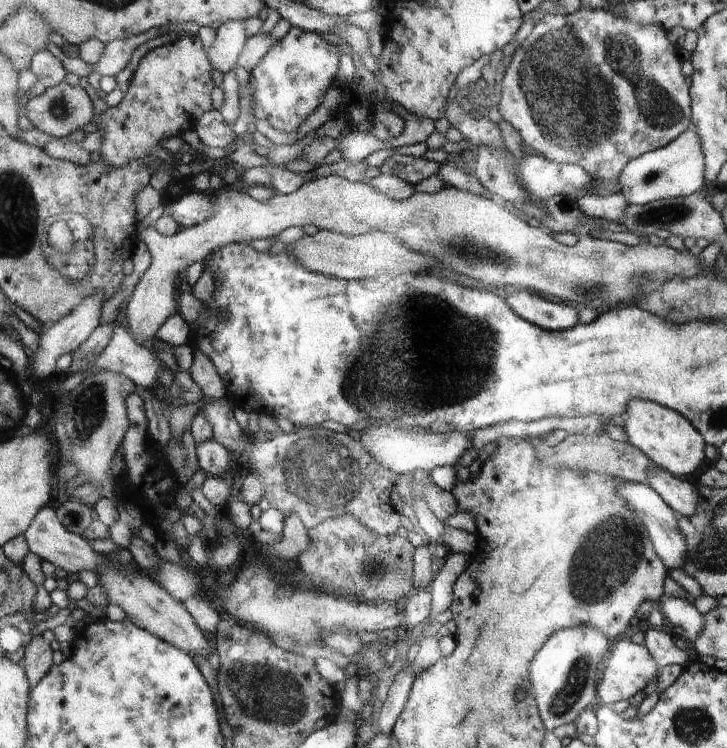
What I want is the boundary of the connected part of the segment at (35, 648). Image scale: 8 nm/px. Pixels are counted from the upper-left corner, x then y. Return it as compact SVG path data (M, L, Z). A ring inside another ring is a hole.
M44 635L35 637L28 647L22 665L31 677L32 688L38 687L45 676L55 668L54 648Z

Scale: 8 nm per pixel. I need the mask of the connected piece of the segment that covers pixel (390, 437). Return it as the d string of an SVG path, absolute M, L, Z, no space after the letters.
M372 424L372 428L368 428L360 440L363 440L364 448L367 448L368 452L372 452L372 456L376 456L376 460L380 461L380 464L401 475L422 469L431 471L434 467L444 465L456 466L459 459L462 458L462 454L474 447L471 436L462 431L440 434L419 431L418 428L404 429L403 427L395 428L376 424Z

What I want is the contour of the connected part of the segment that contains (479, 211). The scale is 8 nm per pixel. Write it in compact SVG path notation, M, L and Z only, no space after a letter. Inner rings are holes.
M326 175L304 184L292 194L281 195L276 193L270 200L260 202L248 195L246 191L238 191L235 187L213 195L214 214L192 226L181 228L172 236L164 236L158 232L158 228L146 226L139 232L139 241L148 244L153 256L154 264L146 272L146 276L140 280L135 288L128 306L128 328L131 335L137 341L154 340L164 324L178 312L179 299L176 298L176 282L180 279L180 272L192 263L204 262L204 260L219 248L228 244L241 243L242 241L254 241L257 243L263 238L277 238L280 231L289 226L308 226L314 224L319 229L326 229L348 236L363 235L369 232L381 232L392 237L404 248L412 249L412 252L420 252L422 256L428 256L438 265L444 266L452 274L470 276L474 280L480 280L484 285L502 286L506 289L522 288L534 291L538 294L549 294L558 300L568 300L585 304L590 309L605 311L620 305L631 304L635 298L644 293L658 292L662 284L676 276L697 277L707 274L704 266L698 262L698 251L677 250L664 246L652 246L647 241L642 241L636 246L628 246L618 241L597 239L588 234L578 233L579 239L574 246L559 243L550 236L550 232L542 227L534 227L521 220L520 217L510 212L510 208L497 204L489 196L480 196L457 189L452 185L442 187L434 193L412 193L412 196L404 200L392 200L384 196L383 192L374 188L371 184L362 181L350 181L338 175Z

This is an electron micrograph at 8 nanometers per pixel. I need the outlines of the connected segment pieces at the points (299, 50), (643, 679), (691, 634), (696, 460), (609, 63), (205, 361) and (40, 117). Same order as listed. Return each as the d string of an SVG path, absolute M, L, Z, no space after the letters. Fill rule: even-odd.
M290 27L290 30L280 39L280 42L268 50L268 54L260 60L260 64L251 70L249 78L250 86L254 88L252 92L252 114L257 120L268 120L276 130L292 132L300 126L300 122L310 115L318 102L326 96L332 80L338 74L338 62L340 62L339 48L322 38L320 33L311 33Z
M629 637L618 638L615 651L608 656L607 671L604 672L603 682L600 683L599 703L611 706L619 700L628 700L630 696L634 696L638 690L646 686L648 680L656 676L656 670L658 670L656 663L651 651L645 646L630 642Z
M664 594L660 596L658 602L648 600L639 608L638 618L647 624L654 609L657 609L671 626L683 628L683 637L690 644L698 638L704 628L703 614L696 609L694 604L689 604L686 598Z
M636 398L630 400L624 416L624 430L630 444L642 450L658 467L675 477L690 478L690 474L694 474L704 464L706 444L702 440L702 433L675 409L666 408L652 400Z
M581 7L579 10L568 14L546 14L535 24L530 35L522 42L522 45L513 54L512 62L504 74L501 83L502 96L498 110L504 121L508 122L522 138L523 142L537 154L549 161L557 163L570 163L582 166L591 174L592 184L590 192L595 195L608 195L618 193L618 176L622 168L632 159L646 155L647 152L666 147L672 140L678 139L690 124L690 97L686 80L680 72L680 60L676 60L676 50L666 38L666 32L660 30L660 25L640 24L636 20L628 20L624 16L614 16L611 11Z
M196 348L193 349L193 359L194 362L189 373L195 383L199 385L202 396L213 398L214 401L225 397L227 386L219 375L216 366L212 364L212 360L204 352L200 352Z
M66 81L58 84L58 86L49 87L44 94L34 97L26 105L26 108L30 122L42 132L46 132L46 134L52 137L70 136L76 130L88 126L98 115L94 104L92 104L89 91L80 85L77 87L71 86Z

